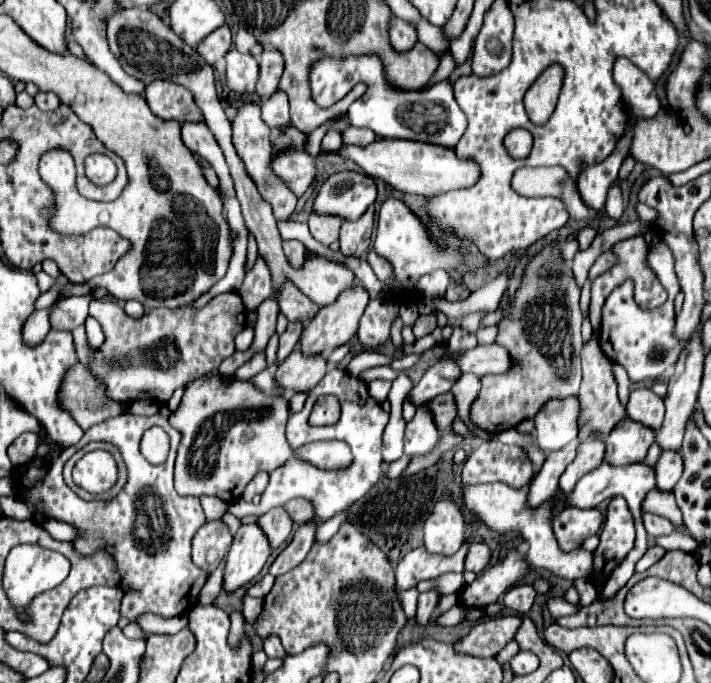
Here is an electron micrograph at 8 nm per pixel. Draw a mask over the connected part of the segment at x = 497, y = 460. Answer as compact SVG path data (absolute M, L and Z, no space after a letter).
M498 440L484 442L468 456L462 470L464 484L502 480L514 488L520 488L528 484L532 476L534 470L528 456L518 446L506 446Z

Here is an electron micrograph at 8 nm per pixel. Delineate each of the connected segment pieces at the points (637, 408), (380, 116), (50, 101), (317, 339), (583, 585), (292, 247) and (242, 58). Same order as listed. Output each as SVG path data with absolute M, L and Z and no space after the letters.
M634 390L630 394L626 412L632 420L658 430L664 420L664 404L652 390Z
M324 56L324 60L316 60L316 64L312 64L308 70L312 100L324 108L326 104L330 106L338 102L344 94L348 94L356 82L364 82L368 88L362 98L358 98L348 110L352 126L366 126L382 138L422 140L448 148L454 148L466 130L466 116L454 100L450 80L442 80L420 90L404 92L400 88L394 88L394 84L386 84L384 64L380 56L346 56L344 60Z
M38 92L34 100L36 100L36 106L40 110L44 110L44 112L60 108L60 98L56 94L52 94L52 92Z
M354 284L352 288L344 290L332 304L320 306L320 312L312 318L312 322L304 326L304 332L300 338L302 352L304 354L322 354L322 352L334 350L346 342L350 342L358 330L360 316L364 312L364 308L368 306L368 302L370 302L370 294L366 292L366 288L362 284Z
M586 578L576 580L576 582L574 582L574 588L576 588L578 594L580 594L580 604L582 604L582 606L588 606L588 604L596 598L596 590L594 590L592 582L586 580Z
M298 240L284 242L284 254L288 256L288 260L292 260L292 264L304 264L304 252L308 252L308 250L302 242L298 242Z
M230 50L226 54L226 84L236 94L252 94L258 80L258 62L252 54L240 54L236 50Z

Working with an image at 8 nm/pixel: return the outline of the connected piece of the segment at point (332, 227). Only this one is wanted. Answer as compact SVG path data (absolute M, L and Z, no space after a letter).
M312 212L308 226L310 226L312 236L326 246L330 246L332 242L338 240L338 232L340 232L340 218L338 216L316 216L316 212Z

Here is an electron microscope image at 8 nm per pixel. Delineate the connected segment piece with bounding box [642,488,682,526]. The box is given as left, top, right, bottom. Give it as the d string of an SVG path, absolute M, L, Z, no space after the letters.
M654 488L652 492L648 492L648 496L646 496L644 504L642 504L642 510L664 516L675 526L682 524L682 512L680 512L672 492L660 492L658 488Z

